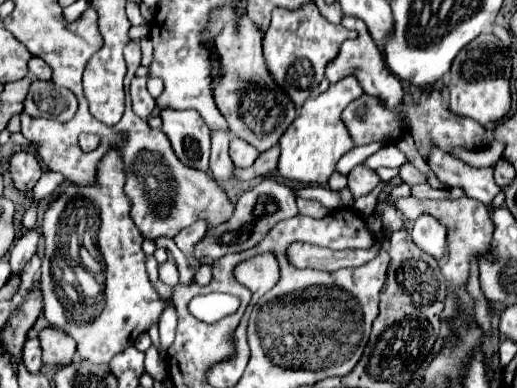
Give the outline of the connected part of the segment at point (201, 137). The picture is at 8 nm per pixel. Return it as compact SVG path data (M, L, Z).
M161 109L161 121L167 127L167 137L177 153L177 157L189 165L207 171L209 169L209 145L211 131L193 109Z

